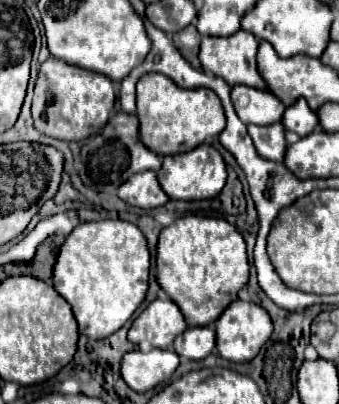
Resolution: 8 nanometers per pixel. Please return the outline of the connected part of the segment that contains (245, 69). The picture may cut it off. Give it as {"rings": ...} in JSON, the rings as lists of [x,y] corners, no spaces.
{"rings":[[[238,31],[230,37],[218,37],[218,39],[216,37],[202,37],[200,63],[202,63],[202,69],[222,77],[232,87],[234,85],[248,85],[248,87],[264,91],[264,89],[268,89],[268,85],[256,69],[256,53],[258,53],[258,39],[248,31]]]}

